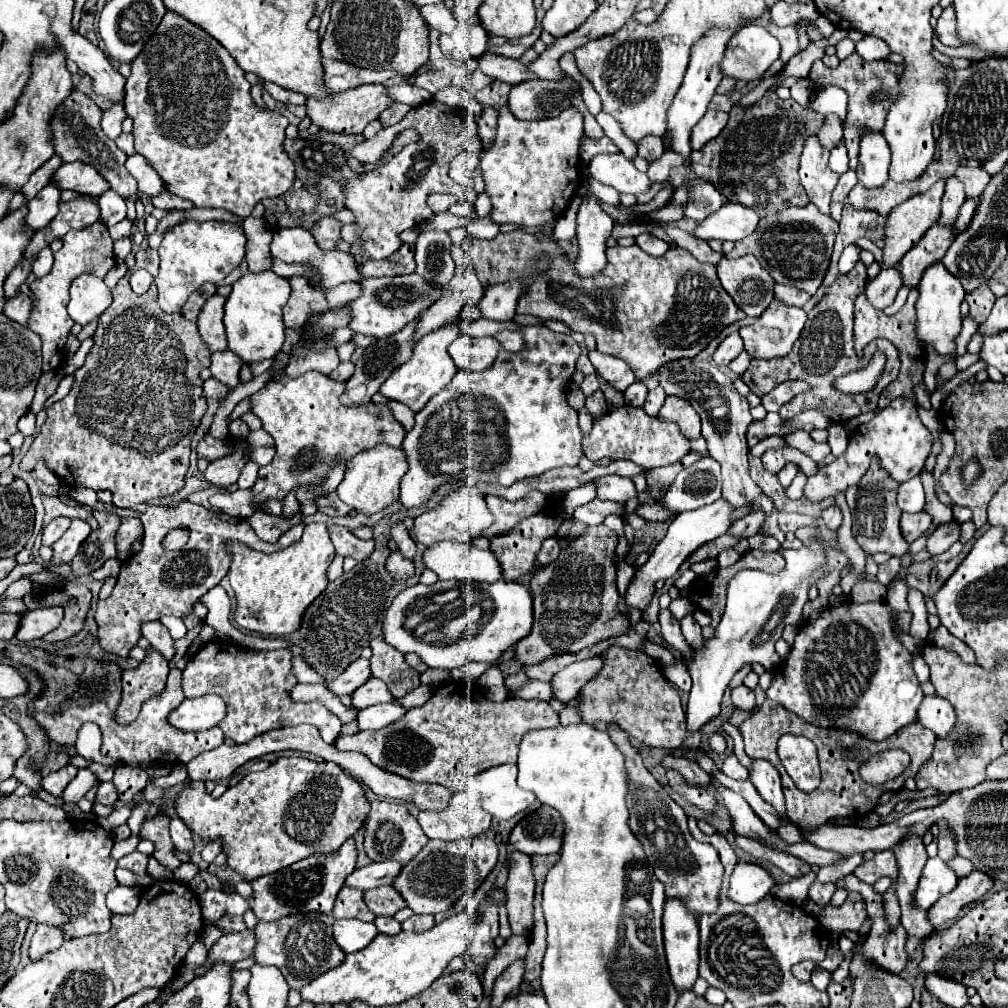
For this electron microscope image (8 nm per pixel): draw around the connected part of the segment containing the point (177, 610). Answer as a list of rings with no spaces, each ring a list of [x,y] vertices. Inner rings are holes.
[[[180,501],[176,507],[150,505],[140,515],[140,519],[144,523],[142,549],[140,553],[136,553],[134,557],[128,557],[122,563],[118,583],[112,595],[100,601],[96,609],[99,644],[104,650],[112,651],[120,657],[128,657],[128,651],[136,645],[140,637],[140,623],[144,619],[156,621],[162,615],[176,615],[176,617],[188,615],[192,611],[192,605],[208,589],[212,589],[224,579],[230,567],[230,555],[224,551],[226,539],[238,539],[256,551],[272,553],[272,551],[280,551],[292,545],[294,541],[298,541],[304,531],[304,523],[298,523],[292,529],[288,529],[284,535],[280,535],[276,543],[266,543],[256,535],[248,519],[218,515],[192,501]],[[178,523],[188,527],[192,531],[192,537],[180,553],[168,553],[160,547],[160,543],[172,527],[178,527]],[[144,593],[150,593],[152,597],[144,597]]]

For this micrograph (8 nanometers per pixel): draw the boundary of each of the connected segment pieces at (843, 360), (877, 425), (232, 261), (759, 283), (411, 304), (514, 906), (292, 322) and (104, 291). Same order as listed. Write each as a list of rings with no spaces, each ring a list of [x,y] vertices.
[[[858,259],[856,267],[850,273],[838,277],[832,283],[830,291],[826,291],[822,301],[808,313],[806,327],[802,329],[800,339],[794,343],[792,351],[786,357],[752,359],[750,367],[744,371],[742,379],[750,387],[750,391],[756,393],[756,395],[766,395],[776,385],[780,385],[784,381],[792,381],[792,379],[806,381],[810,385],[810,389],[806,393],[796,395],[796,399],[792,399],[790,403],[786,403],[780,409],[782,419],[790,419],[790,417],[798,415],[800,411],[806,411],[806,409],[814,407],[814,409],[820,409],[832,423],[846,423],[846,421],[850,421],[850,419],[854,419],[862,413],[868,413],[868,411],[876,409],[880,391],[890,381],[896,379],[898,369],[900,369],[898,349],[890,341],[878,339],[878,341],[872,341],[870,345],[866,345],[866,349],[864,349],[864,359],[874,357],[874,353],[878,353],[878,351],[886,355],[886,369],[882,371],[882,377],[878,379],[878,385],[874,385],[874,389],[870,389],[870,393],[842,393],[834,385],[834,381],[838,381],[838,377],[844,377],[846,373],[854,373],[854,371],[858,371],[866,365],[866,361],[858,359],[856,353],[854,353],[854,333],[852,333],[854,299],[864,289],[864,285],[866,285],[866,265],[862,263],[862,259]]]
[[[898,397],[888,407],[884,407],[872,421],[858,427],[858,433],[850,437],[850,445],[842,457],[834,459],[830,465],[822,465],[816,475],[808,477],[804,495],[810,501],[822,501],[826,497],[834,497],[838,491],[846,491],[846,487],[856,485],[860,481],[860,477],[866,473],[868,463],[874,455],[880,457],[882,467],[898,483],[904,483],[922,471],[924,461],[930,455],[930,449],[932,449],[932,435],[922,425],[916,405]]]
[[[186,221],[166,229],[158,253],[160,271],[154,279],[154,285],[158,287],[158,303],[166,313],[176,313],[194,289],[200,289],[204,283],[220,283],[234,267],[242,263],[246,253],[246,235],[234,223]]]
[[[748,253],[738,259],[722,257],[716,269],[722,287],[748,317],[760,317],[766,311],[774,299],[776,283],[770,273],[758,265],[754,255]]]
[[[416,273],[402,277],[380,277],[380,279],[362,279],[362,295],[350,303],[350,323],[348,329],[354,333],[370,335],[376,339],[384,339],[400,331],[408,321],[412,321],[420,311],[438,301],[442,289],[434,289],[424,283]]]
[[[514,851],[510,857],[510,875],[506,881],[508,889],[508,921],[514,935],[528,937],[534,927],[534,869],[528,855],[522,855],[520,851]]]
[[[292,277],[292,297],[284,307],[284,325],[290,329],[302,329],[312,315],[322,315],[328,309],[328,301],[320,291],[314,291],[304,277]]]
[[[80,275],[74,279],[70,287],[70,303],[68,303],[68,313],[70,317],[86,325],[102,315],[104,309],[108,309],[112,303],[110,289],[104,285],[100,277],[94,275]]]

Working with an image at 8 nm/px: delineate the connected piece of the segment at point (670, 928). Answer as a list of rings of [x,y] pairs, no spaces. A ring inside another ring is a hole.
[[[666,899],[664,903],[664,947],[666,947],[666,959],[668,959],[668,971],[672,977],[672,983],[676,985],[678,991],[688,991],[696,977],[698,977],[698,943],[700,943],[700,935],[698,935],[698,919],[690,913],[690,909],[686,909],[684,901],[680,899]]]

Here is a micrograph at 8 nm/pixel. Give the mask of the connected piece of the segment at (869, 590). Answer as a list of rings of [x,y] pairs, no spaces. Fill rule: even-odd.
[[[860,579],[854,589],[852,589],[852,599],[858,603],[864,601],[878,601],[878,599],[886,599],[886,587],[878,581],[864,581]]]

